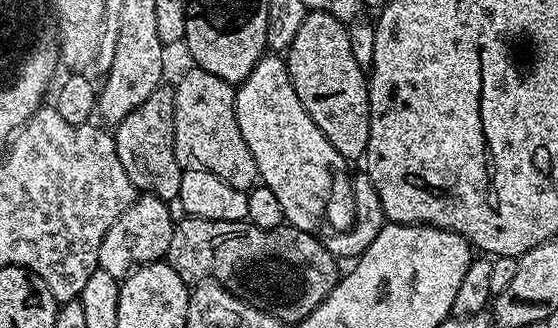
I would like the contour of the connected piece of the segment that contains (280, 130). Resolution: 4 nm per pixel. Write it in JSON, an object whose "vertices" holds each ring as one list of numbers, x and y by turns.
{"vertices":[[265,54,236,88,238,130,254,154,254,162,263,187,274,190,282,205,284,219,291,227,315,233,316,219,333,200,340,208,352,203,352,190,336,180,332,171,345,163,344,156,326,142,326,134,314,126,292,85,286,60,280,54]]}

